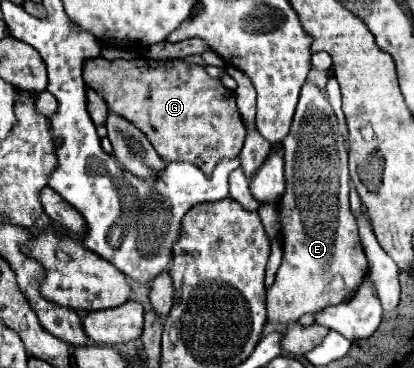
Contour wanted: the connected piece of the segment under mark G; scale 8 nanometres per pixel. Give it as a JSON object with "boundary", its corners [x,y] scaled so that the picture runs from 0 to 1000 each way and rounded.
{"boundary":[[[232,152],[203,168],[203,223],[256,272],[266,304],[300,315],[309,332],[338,348],[396,440],[459,440],[478,451],[498,478],[507,478],[507,467],[522,457],[531,435],[570,429],[585,408],[594,348],[570,293],[570,255],[565,245],[541,239],[531,217],[507,212],[493,179],[454,174],[444,163],[396,168],[357,158],[256,163],[246,152]]]}

